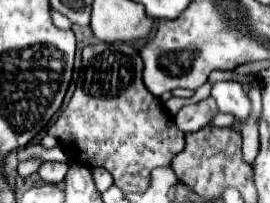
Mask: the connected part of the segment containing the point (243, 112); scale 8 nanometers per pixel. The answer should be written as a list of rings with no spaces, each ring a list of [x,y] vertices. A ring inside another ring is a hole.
[[[216,82],[212,86],[212,98],[216,100],[220,112],[228,112],[236,118],[234,128],[240,128],[240,124],[252,114],[252,104],[238,82]]]

